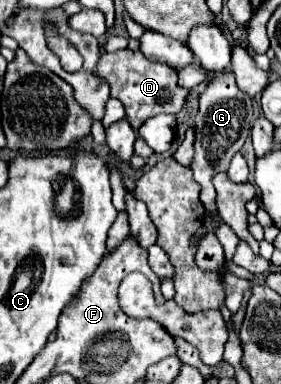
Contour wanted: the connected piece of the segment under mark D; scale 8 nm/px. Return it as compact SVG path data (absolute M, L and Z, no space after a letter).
M118 50L118 52L104 52L100 56L100 62L96 66L96 72L110 84L112 96L118 98L124 104L126 120L132 124L132 128L140 128L142 122L156 114L178 114L184 106L186 96L190 94L188 88L178 86L178 74L172 66L150 62L144 58L140 50Z

